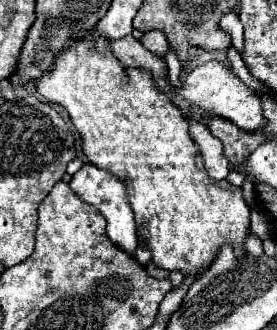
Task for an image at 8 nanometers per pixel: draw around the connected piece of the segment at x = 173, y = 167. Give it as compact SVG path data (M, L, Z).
M98 30L82 36L66 52L58 54L52 70L36 78L34 84L40 96L68 110L72 124L82 134L86 158L94 166L110 170L124 182L138 232L146 240L156 266L196 276L202 272L202 266L210 266L214 262L226 242L234 246L238 256L244 254L242 242L246 240L250 228L250 208L242 198L242 188L230 184L228 180L214 180L208 176L200 150L190 138L188 120L168 100L168 96L154 86L150 72L140 68L124 68L114 58L106 36Z

